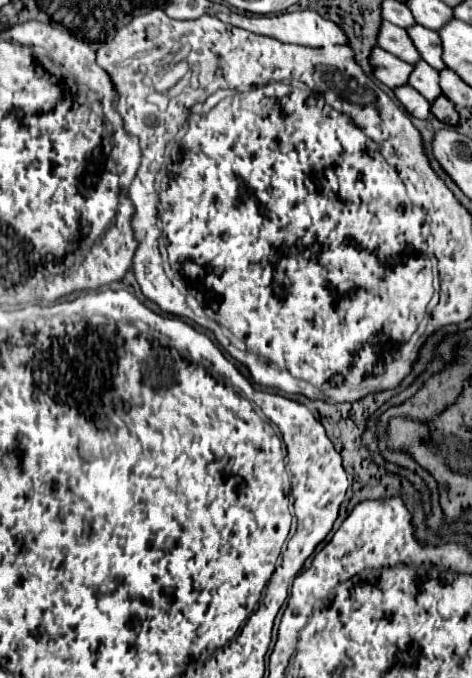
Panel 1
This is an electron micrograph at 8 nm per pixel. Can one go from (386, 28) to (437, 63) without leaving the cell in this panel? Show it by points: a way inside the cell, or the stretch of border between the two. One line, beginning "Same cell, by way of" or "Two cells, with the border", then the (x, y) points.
Two cells, with the border (407, 30), (407, 35), (409, 36), (409, 39), (413, 41), (413, 45), (415, 45), (417, 51), (419, 52), (419, 55), (422, 58)

